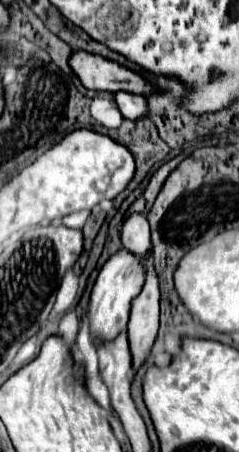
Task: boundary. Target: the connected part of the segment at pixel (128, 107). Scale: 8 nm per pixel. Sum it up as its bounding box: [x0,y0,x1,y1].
[113,91,147,121]

